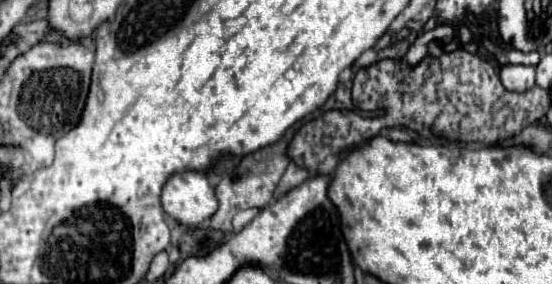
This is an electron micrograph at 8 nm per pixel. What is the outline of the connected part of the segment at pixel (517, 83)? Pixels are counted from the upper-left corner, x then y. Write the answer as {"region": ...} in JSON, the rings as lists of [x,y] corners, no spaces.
{"region":[[[503,65],[499,71],[501,83],[509,91],[527,91],[535,85],[535,67],[525,65]]]}

